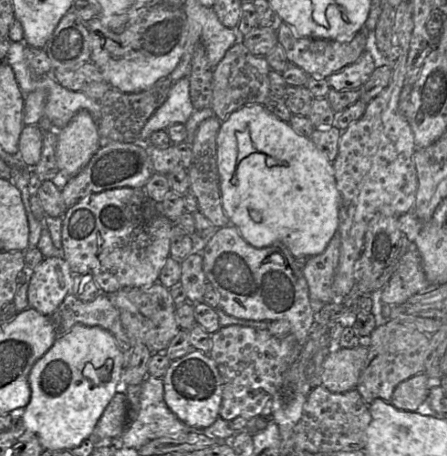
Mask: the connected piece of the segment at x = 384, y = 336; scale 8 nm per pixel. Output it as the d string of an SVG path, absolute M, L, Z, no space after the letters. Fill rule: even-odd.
M388 321L378 325L368 336L368 355L362 367L356 390L370 405L375 399L390 401L393 391L403 381L424 373L429 356L430 335L407 327L399 322Z

